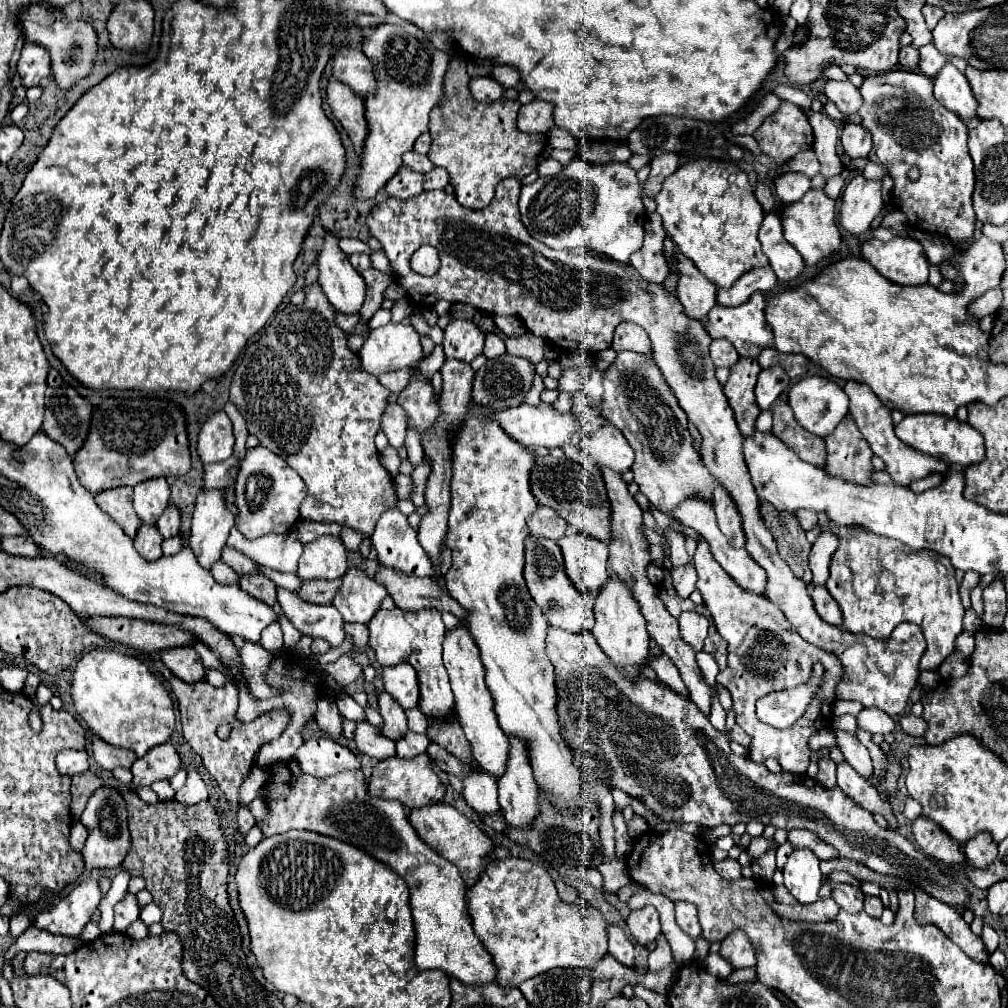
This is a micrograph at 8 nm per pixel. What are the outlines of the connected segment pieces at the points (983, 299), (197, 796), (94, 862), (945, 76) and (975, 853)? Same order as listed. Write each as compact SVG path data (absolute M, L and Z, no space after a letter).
M997 287L997 289L991 289L991 291L987 291L985 295L981 295L981 297L977 297L975 301L969 303L969 313L971 313L975 319L981 319L981 317L991 315L991 313L997 313L997 309L999 309L999 305L1001 305L1001 299L1003 299L1001 289L999 289L999 287Z
M189 771L185 785L175 793L175 799L183 805L197 805L201 801L207 801L207 787L197 771Z
M111 787L97 789L97 793L91 795L91 799L81 815L81 823L89 831L87 843L81 849L85 869L115 869L115 867L119 867L123 863L125 855L131 851L131 837L129 837L129 829L127 829L127 807L125 807L123 797Z
M945 63L945 67L935 75L933 95L939 99L941 105L959 115L963 121L977 119L977 101L971 93L971 87L967 85L965 75L951 63Z
M977 833L963 847L967 859L975 867L987 867L997 857L997 843L987 833Z

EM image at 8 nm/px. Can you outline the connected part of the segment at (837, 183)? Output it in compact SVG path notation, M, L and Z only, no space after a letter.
M835 175L835 177L829 177L829 179L827 179L827 183L825 183L825 189L823 189L823 191L825 191L829 197L837 199L837 197L841 197L843 185L845 185L845 179L843 179L841 175Z

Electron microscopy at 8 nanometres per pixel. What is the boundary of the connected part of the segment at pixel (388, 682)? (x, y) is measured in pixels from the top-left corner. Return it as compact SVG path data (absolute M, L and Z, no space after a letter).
M399 663L393 667L383 669L383 683L385 691L403 707L413 709L419 703L419 683L417 673L411 665Z

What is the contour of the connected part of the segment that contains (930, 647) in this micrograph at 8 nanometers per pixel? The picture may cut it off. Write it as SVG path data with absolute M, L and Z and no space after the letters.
M839 529L839 549L835 551L835 557L831 561L831 577L827 579L827 589L829 593L833 595L833 599L837 601L841 613L843 613L843 623L841 623L841 629L845 631L851 631L851 633L865 633L873 639L887 639L891 635L891 631L903 623L903 621L911 621L911 623L917 623L921 629L923 629L923 635L927 639L927 651L923 653L923 657L920 661L919 671L937 671L937 667L955 651L955 639L957 635L963 631L963 605L961 605L961 599L959 599L959 585L955 581L955 569L951 567L951 563L947 561L947 557L939 557L937 553L905 553L903 545L899 545L899 541L895 539L889 539L889 537L875 537L873 533L859 533L859 529Z

